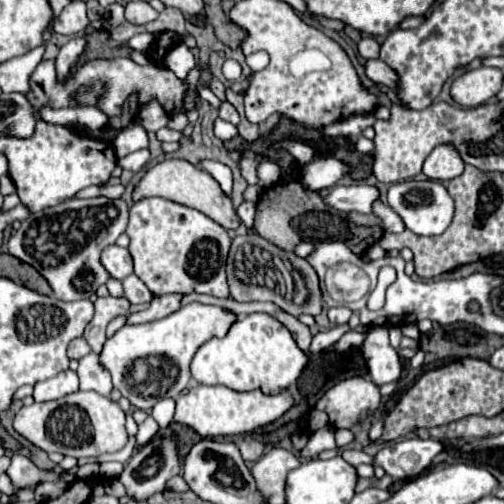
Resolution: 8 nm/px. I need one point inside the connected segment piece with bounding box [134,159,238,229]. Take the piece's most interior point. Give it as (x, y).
(175, 179)

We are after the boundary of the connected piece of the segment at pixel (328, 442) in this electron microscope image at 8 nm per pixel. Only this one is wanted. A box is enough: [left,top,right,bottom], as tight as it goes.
[299,425,336,459]

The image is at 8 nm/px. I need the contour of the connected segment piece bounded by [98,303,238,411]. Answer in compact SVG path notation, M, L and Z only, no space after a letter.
M188 303L164 319L124 325L106 339L98 361L110 373L114 389L118 389L136 409L146 411L152 409L158 399L176 399L188 387L190 361L198 347L212 337L224 337L236 319L236 315L220 307Z

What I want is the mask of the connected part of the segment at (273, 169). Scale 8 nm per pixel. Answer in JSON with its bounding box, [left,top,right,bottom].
[258,161,280,187]

